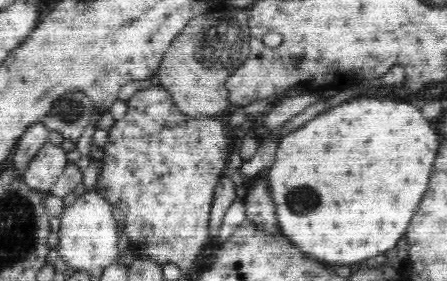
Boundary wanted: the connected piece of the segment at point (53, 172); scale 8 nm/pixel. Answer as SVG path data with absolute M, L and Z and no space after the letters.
M47 143L41 146L24 172L24 182L35 192L48 194L67 166L66 152L61 146Z

